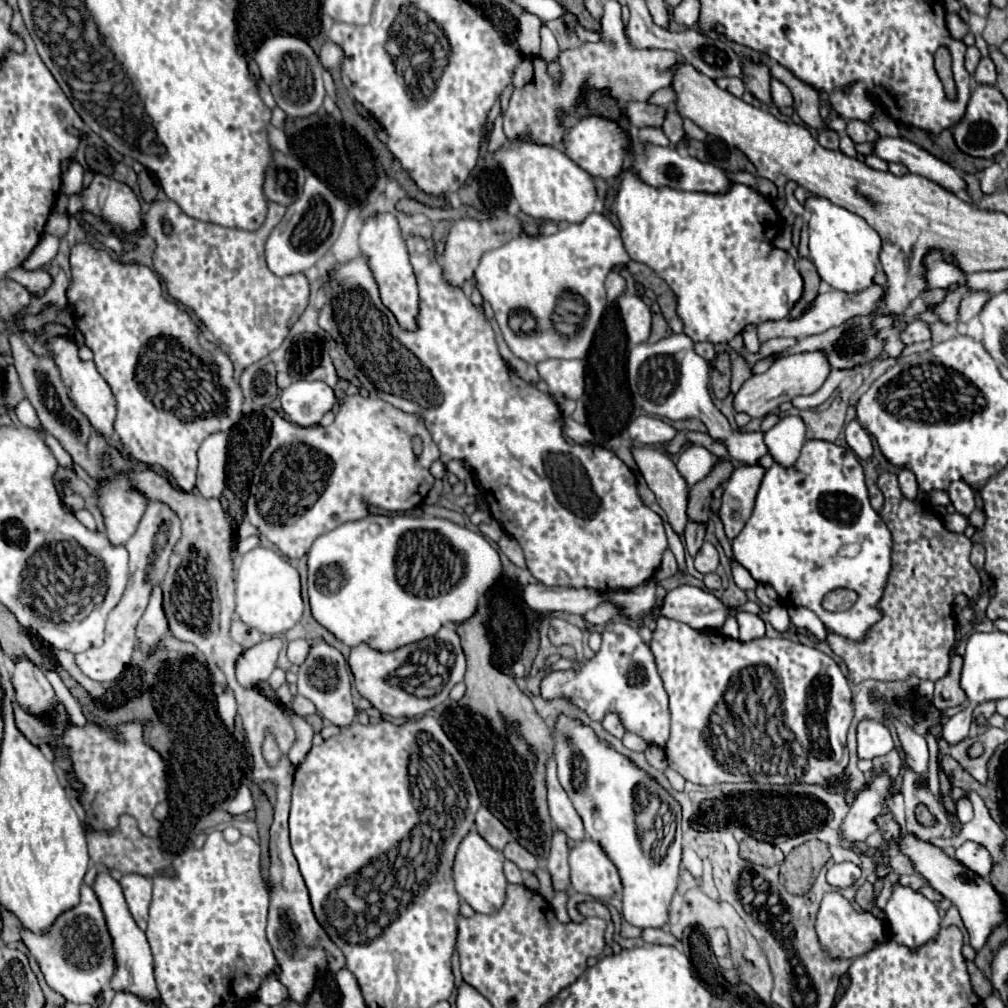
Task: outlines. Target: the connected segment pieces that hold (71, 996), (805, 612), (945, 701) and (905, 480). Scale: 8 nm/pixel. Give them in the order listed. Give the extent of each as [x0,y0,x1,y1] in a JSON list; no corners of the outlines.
[[23,886,117,1004],[787,606,827,640],[935,654,965,710],[899,468,919,500]]

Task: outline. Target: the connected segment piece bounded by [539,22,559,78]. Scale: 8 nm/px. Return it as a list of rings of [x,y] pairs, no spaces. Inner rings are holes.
[[[545,22],[541,24],[541,52],[539,56],[543,56],[543,60],[547,60],[547,64],[551,64],[551,74],[555,78],[559,78],[559,66],[555,64],[555,56],[559,54],[559,46],[555,36],[551,34],[551,30],[545,26]]]

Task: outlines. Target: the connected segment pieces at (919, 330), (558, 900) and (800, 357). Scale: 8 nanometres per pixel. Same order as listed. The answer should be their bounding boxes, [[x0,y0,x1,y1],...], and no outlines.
[[899,320,931,346],[551,892,571,924],[733,352,831,418]]

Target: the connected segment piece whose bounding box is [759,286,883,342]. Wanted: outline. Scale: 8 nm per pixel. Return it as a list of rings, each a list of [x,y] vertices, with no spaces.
[[[869,286],[861,292],[849,294],[849,292],[841,292],[841,290],[829,290],[827,294],[817,294],[815,300],[803,310],[803,314],[799,318],[781,318],[781,320],[767,320],[763,324],[759,324],[759,340],[765,342],[769,338],[777,338],[777,336],[793,336],[793,338],[803,338],[809,334],[819,334],[825,332],[833,326],[843,324],[845,320],[853,318],[853,316],[861,316],[861,314],[871,314],[875,310],[875,304],[883,298],[883,288],[881,286]]]

